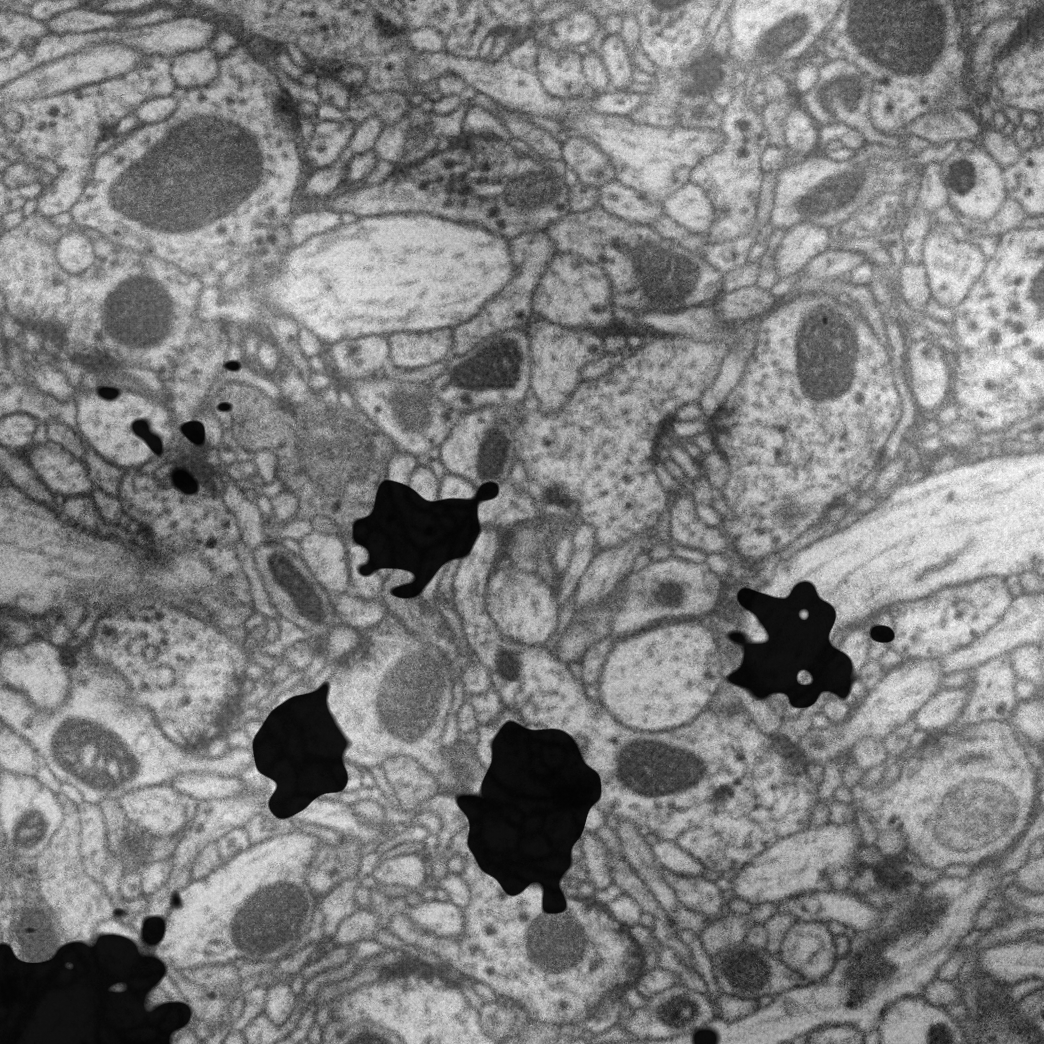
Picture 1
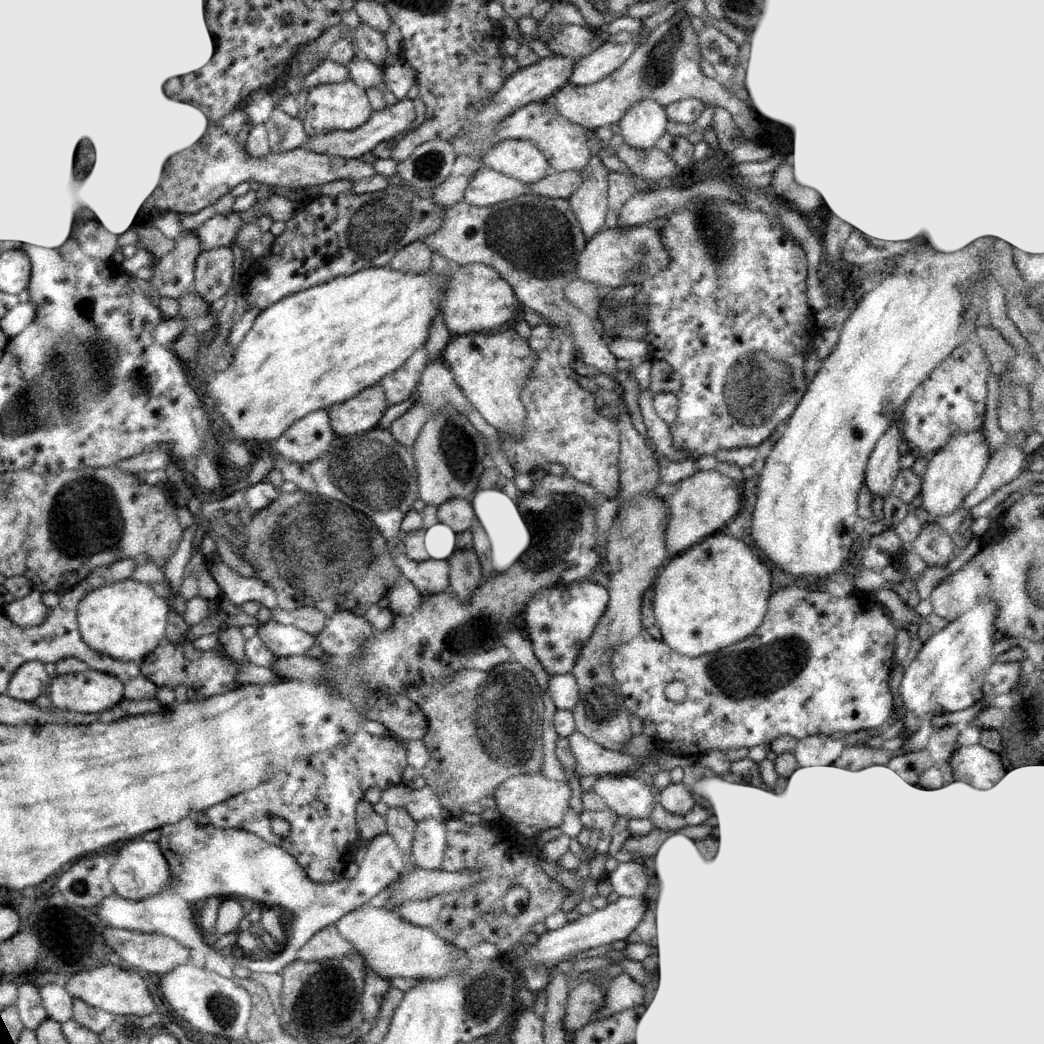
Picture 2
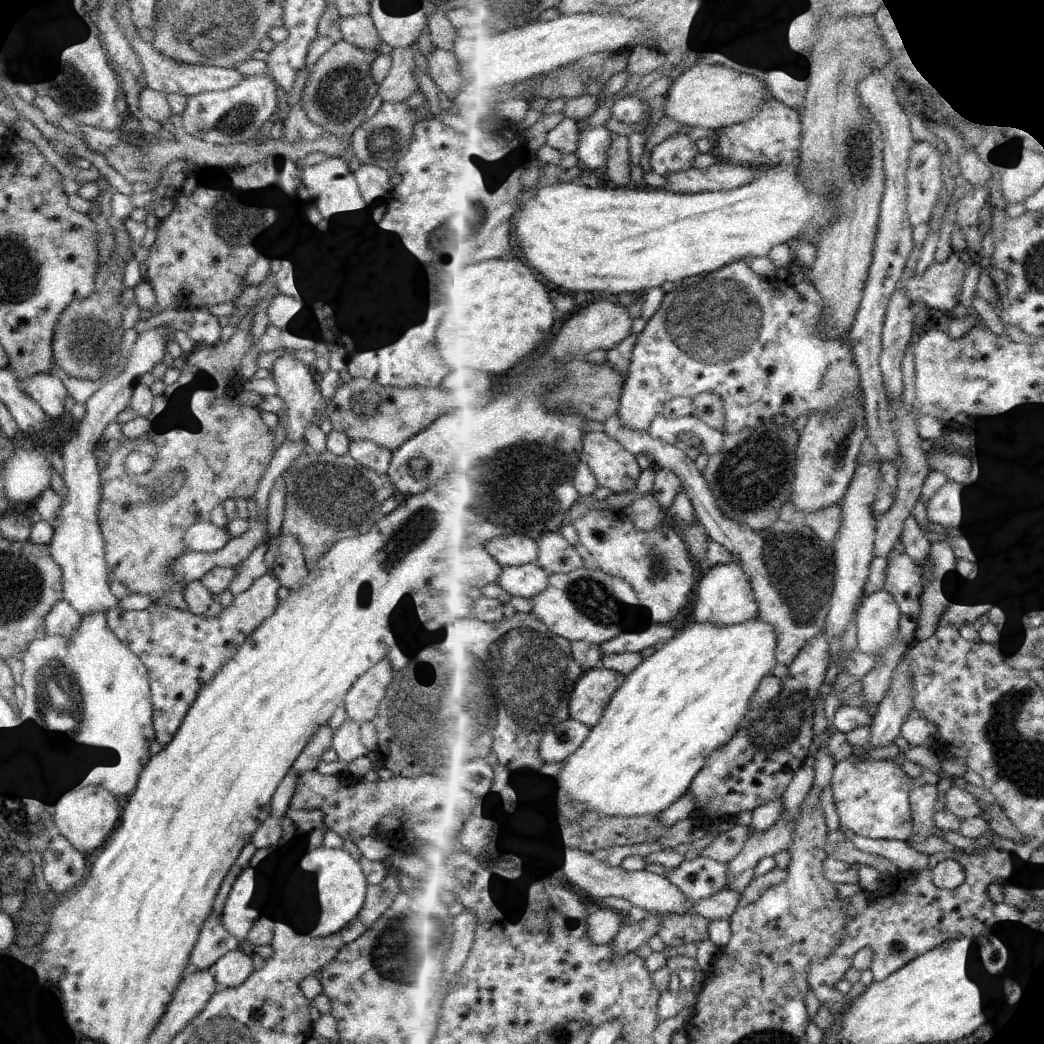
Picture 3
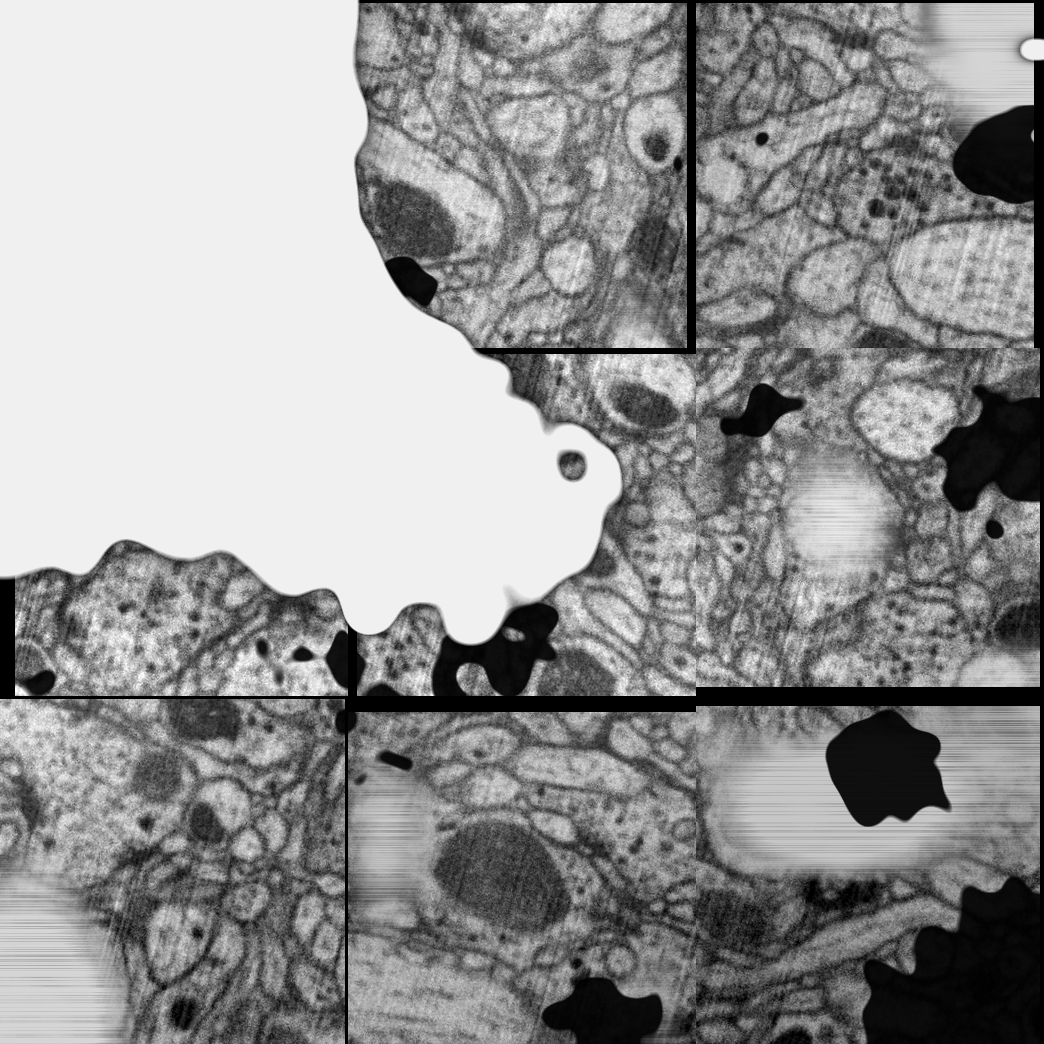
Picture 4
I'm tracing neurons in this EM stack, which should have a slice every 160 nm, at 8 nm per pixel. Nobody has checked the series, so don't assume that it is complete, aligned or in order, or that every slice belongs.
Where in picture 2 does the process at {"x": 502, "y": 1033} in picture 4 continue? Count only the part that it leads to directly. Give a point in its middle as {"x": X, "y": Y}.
{"x": 312, "y": 350}

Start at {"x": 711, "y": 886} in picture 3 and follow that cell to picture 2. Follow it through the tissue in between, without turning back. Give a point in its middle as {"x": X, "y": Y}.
{"x": 215, "y": 270}

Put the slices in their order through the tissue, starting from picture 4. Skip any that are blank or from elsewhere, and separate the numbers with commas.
4, 1, 2, 3

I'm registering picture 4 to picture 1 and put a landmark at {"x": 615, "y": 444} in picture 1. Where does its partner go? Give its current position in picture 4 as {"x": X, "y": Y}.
{"x": 77, "y": 795}

